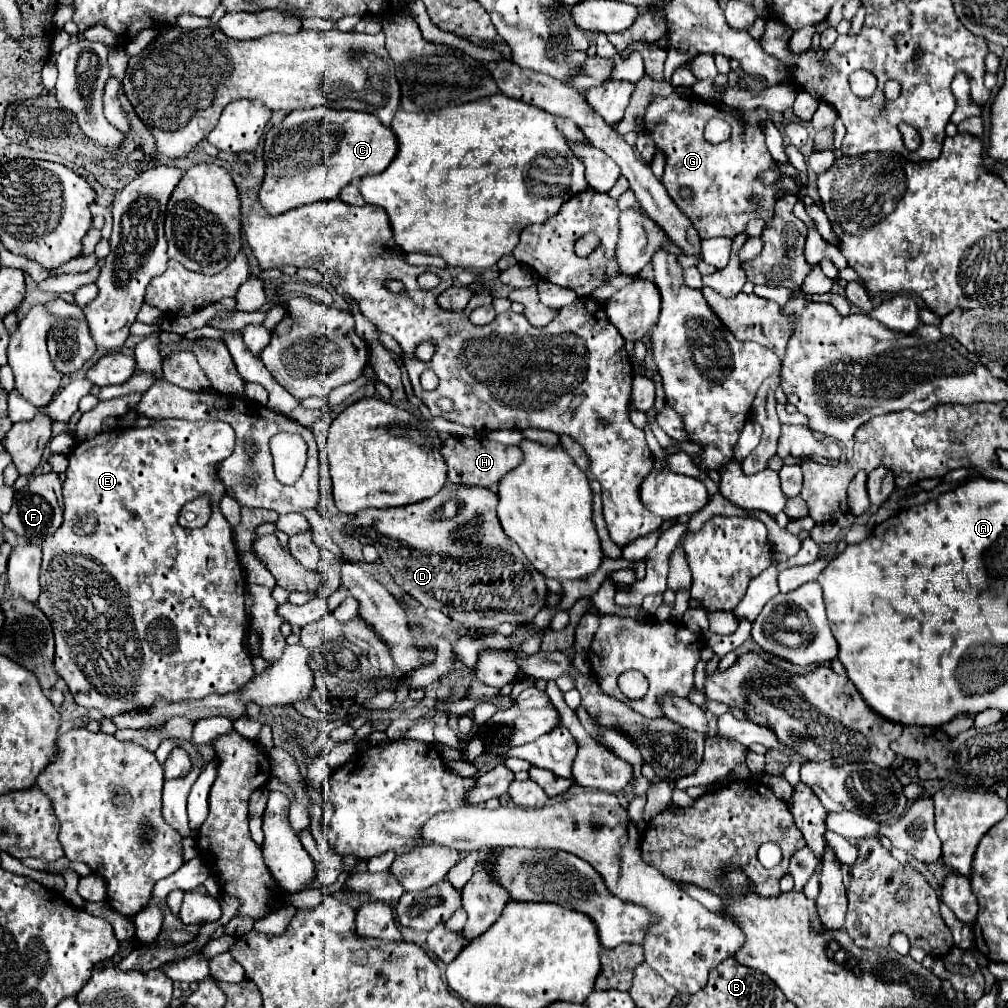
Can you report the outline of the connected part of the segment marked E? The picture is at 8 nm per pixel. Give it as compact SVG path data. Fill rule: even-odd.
M160 419L146 429L114 429L98 433L96 437L78 443L70 453L70 465L66 469L64 481L64 523L62 527L50 535L42 543L42 573L40 585L42 595L38 599L38 607L52 621L54 637L56 637L56 671L66 681L70 693L76 703L86 709L100 709L104 715L114 717L118 713L126 713L138 707L150 707L158 695L168 701L180 699L202 699L210 693L230 693L248 683L254 677L252 655L244 645L248 617L244 609L244 592L246 581L238 563L238 553L234 547L234 535L230 523L220 513L220 499L224 495L224 485L216 479L216 467L222 459L226 459L234 451L234 431L228 423L222 421L182 421L182 419ZM196 497L210 497L212 517L200 529L184 529L178 525L178 513Z

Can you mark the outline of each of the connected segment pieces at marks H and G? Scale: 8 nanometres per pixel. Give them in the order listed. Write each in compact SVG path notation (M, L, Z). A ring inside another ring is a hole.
M450 437L444 439L440 451L442 451L442 459L448 465L446 475L450 483L476 485L476 487L486 487L490 491L496 491L500 477L522 461L522 453L516 445L502 445L488 437Z
M672 93L670 97L658 97L650 103L646 113L646 129L648 117L656 117L652 125L652 137L656 141L656 147L666 153L666 169L662 175L664 187L678 209L692 221L700 239L720 235L734 237L742 233L748 219L754 217L770 221L776 203L776 191L784 189L786 195L794 195L798 191L794 179L788 175L784 175L784 179L772 187L766 187L756 179L758 173L766 169L776 169L758 125L728 117L708 101L698 101L694 97L684 97L676 93ZM710 117L726 117L726 121L730 121L732 135L728 141L712 145L704 139L704 125ZM680 187L688 187L692 195L682 197ZM752 197L756 197L758 203L754 203Z

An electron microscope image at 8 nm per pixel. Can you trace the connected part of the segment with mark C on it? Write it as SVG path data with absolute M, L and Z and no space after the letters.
M314 107L314 109L302 109L292 111L282 121L282 133L280 127L272 127L266 133L264 143L264 159L266 159L266 177L260 187L260 203L266 207L270 215L278 215L282 211L290 211L294 207L322 201L322 199L334 199L338 197L340 189L364 175L376 175L382 173L390 161L398 153L398 141L390 127L382 125L376 115L364 113L364 111L338 111L330 107Z

